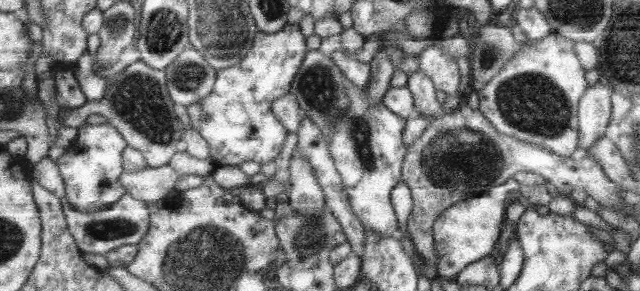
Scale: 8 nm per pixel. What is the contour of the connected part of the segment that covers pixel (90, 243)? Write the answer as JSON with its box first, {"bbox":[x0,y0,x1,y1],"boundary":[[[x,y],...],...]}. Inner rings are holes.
{"bbox":[64,192,154,256],"boundary":[[[128,192],[118,203],[98,212],[82,212],[68,200],[64,199],[66,215],[70,227],[82,251],[106,256],[110,251],[122,245],[138,245],[152,227],[154,208],[148,202],[134,197]]]}

